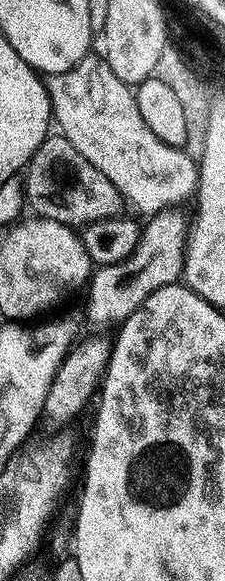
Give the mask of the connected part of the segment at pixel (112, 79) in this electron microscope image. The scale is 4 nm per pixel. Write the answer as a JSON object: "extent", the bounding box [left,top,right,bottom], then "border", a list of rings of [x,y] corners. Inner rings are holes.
{"extent":[45,56,199,215],"border":[[[102,56],[83,57],[81,63],[77,63],[69,71],[50,74],[45,84],[51,100],[51,116],[57,129],[59,125],[58,132],[69,143],[73,143],[73,147],[77,147],[77,151],[81,151],[81,155],[85,155],[85,159],[89,159],[89,163],[93,163],[93,167],[97,167],[97,171],[101,171],[101,175],[105,175],[105,179],[113,183],[113,187],[117,187],[128,206],[132,205],[137,212],[150,215],[182,206],[182,201],[187,201],[190,197],[192,200],[199,183],[196,158],[184,152],[180,146],[165,143],[157,135],[153,135],[153,131],[149,131],[149,123],[141,119],[135,89],[117,79],[117,75],[109,71],[109,63]]]}

